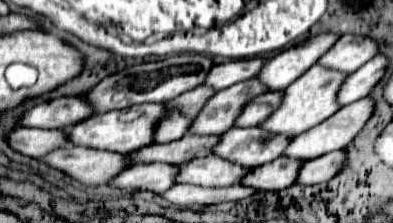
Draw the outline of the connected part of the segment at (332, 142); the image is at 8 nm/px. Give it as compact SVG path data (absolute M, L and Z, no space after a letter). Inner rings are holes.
M371 96L361 98L361 100L353 102L353 104L347 104L339 112L335 112L329 120L325 120L319 126L315 126L311 130L299 134L297 138L293 138L293 142L285 150L285 156L299 158L299 160L313 160L313 158L319 158L323 154L329 154L329 152L335 152L335 150L345 150L353 142L357 132L363 130L363 126L367 124L367 120L371 118L373 112L375 112L375 102L373 102Z

